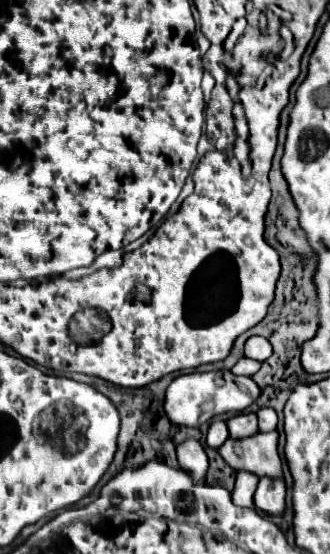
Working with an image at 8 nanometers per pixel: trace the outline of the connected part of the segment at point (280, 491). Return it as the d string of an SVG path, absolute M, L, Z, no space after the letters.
M260 478L258 490L254 494L254 504L266 514L280 516L286 508L286 482L282 478Z

